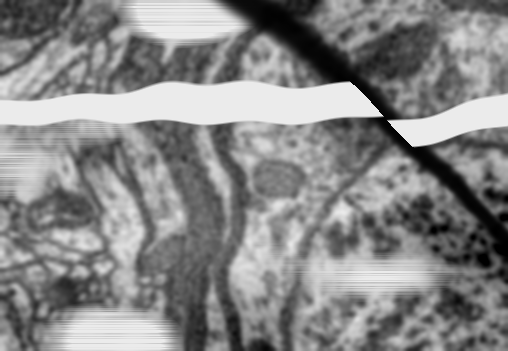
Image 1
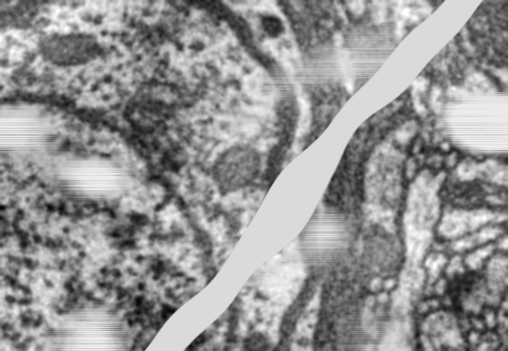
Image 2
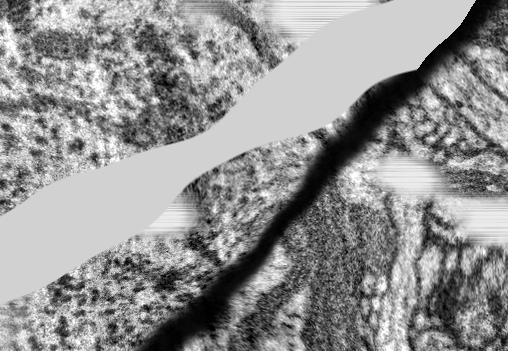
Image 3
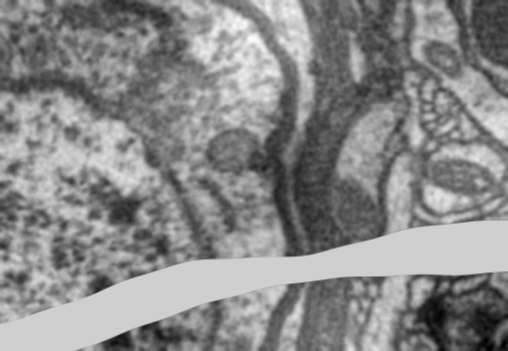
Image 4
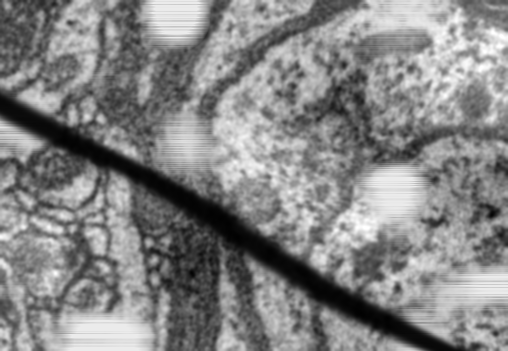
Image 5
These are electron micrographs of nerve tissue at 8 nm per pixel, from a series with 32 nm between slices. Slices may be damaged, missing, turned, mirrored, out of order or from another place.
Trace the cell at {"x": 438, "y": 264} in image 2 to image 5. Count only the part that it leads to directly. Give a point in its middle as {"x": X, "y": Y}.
{"x": 95, "y": 237}

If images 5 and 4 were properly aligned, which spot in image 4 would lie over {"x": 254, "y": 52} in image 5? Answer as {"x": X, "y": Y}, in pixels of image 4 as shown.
{"x": 263, "y": 25}

